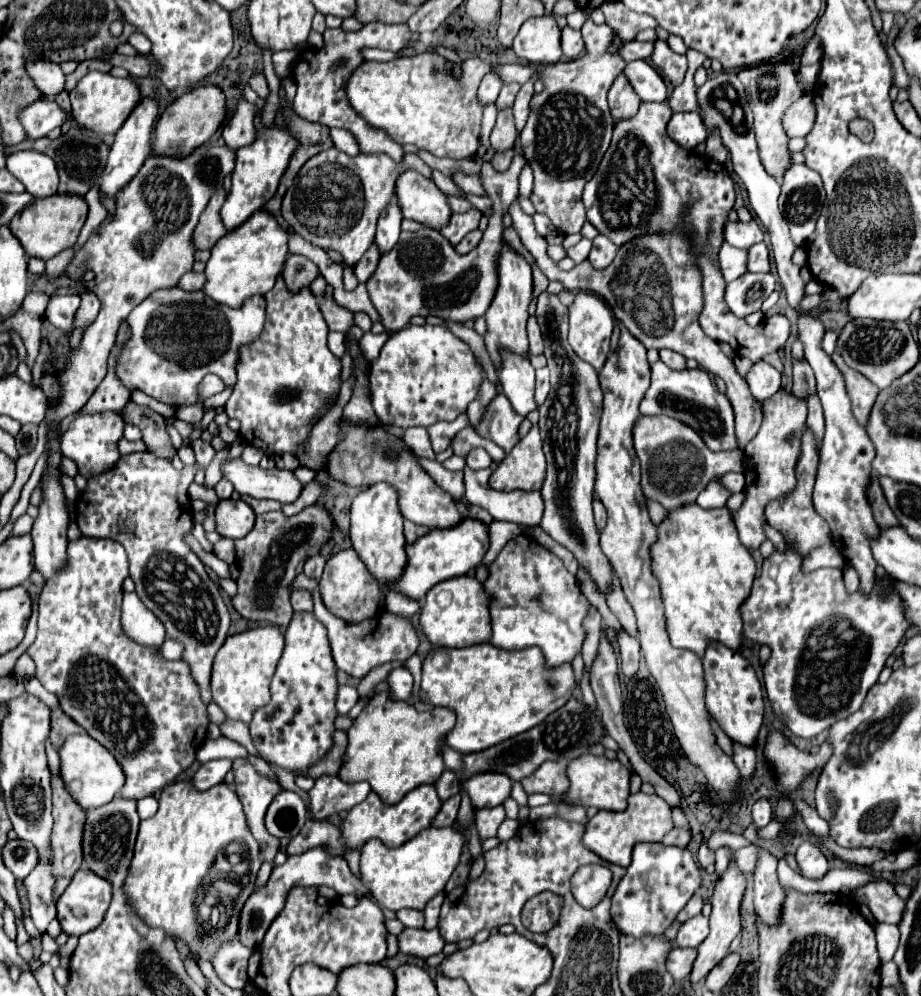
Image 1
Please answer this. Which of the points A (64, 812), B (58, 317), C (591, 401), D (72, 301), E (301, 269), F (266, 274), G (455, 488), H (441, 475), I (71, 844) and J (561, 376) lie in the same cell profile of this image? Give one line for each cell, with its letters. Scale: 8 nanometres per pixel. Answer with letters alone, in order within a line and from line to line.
A I
B D
C J
E
F
G H

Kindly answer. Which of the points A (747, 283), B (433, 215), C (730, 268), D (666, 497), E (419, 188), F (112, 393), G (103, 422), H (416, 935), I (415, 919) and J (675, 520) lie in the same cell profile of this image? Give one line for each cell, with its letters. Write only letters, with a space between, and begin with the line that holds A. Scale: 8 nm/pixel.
A
B E
C
D
F
G
H
I
J

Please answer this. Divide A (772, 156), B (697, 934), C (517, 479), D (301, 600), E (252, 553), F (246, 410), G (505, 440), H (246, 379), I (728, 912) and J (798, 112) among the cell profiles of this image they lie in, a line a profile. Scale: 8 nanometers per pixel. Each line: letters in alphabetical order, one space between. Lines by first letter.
A
B
C
D
E
F H
G
I
J

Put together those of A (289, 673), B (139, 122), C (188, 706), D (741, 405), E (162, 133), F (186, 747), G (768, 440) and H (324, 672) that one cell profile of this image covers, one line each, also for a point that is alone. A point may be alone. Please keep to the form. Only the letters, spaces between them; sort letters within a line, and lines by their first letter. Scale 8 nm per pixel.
A H
B
C F
D
E
G

